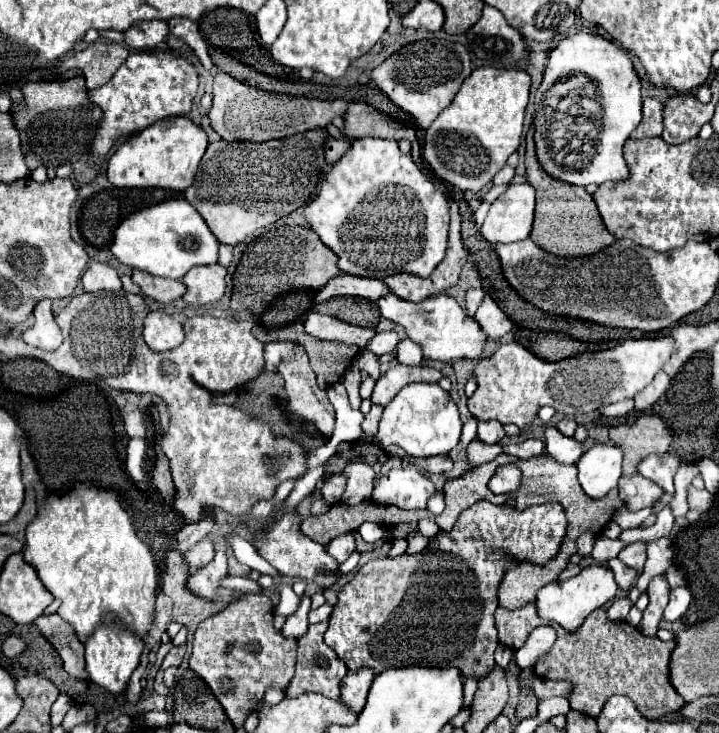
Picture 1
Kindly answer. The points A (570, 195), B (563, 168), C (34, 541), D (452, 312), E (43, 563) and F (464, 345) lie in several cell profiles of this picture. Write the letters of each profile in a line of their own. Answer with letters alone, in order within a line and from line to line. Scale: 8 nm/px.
A
B
C E
D F

